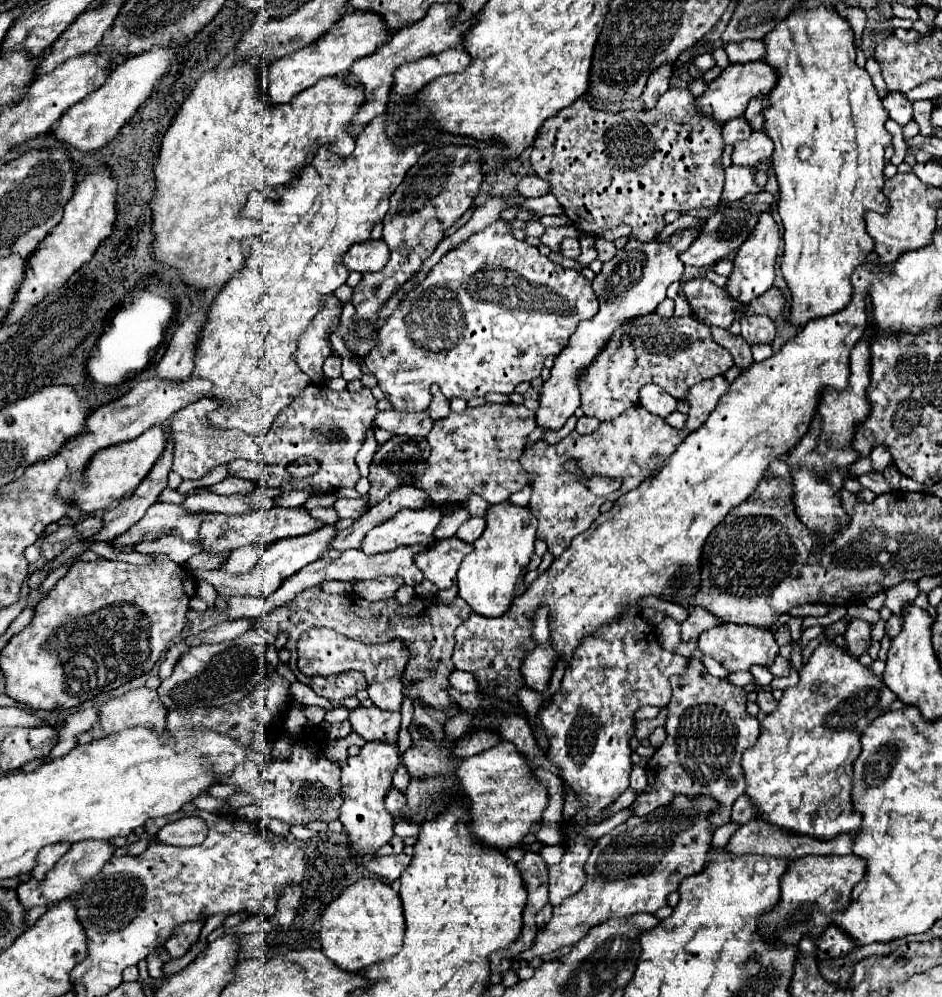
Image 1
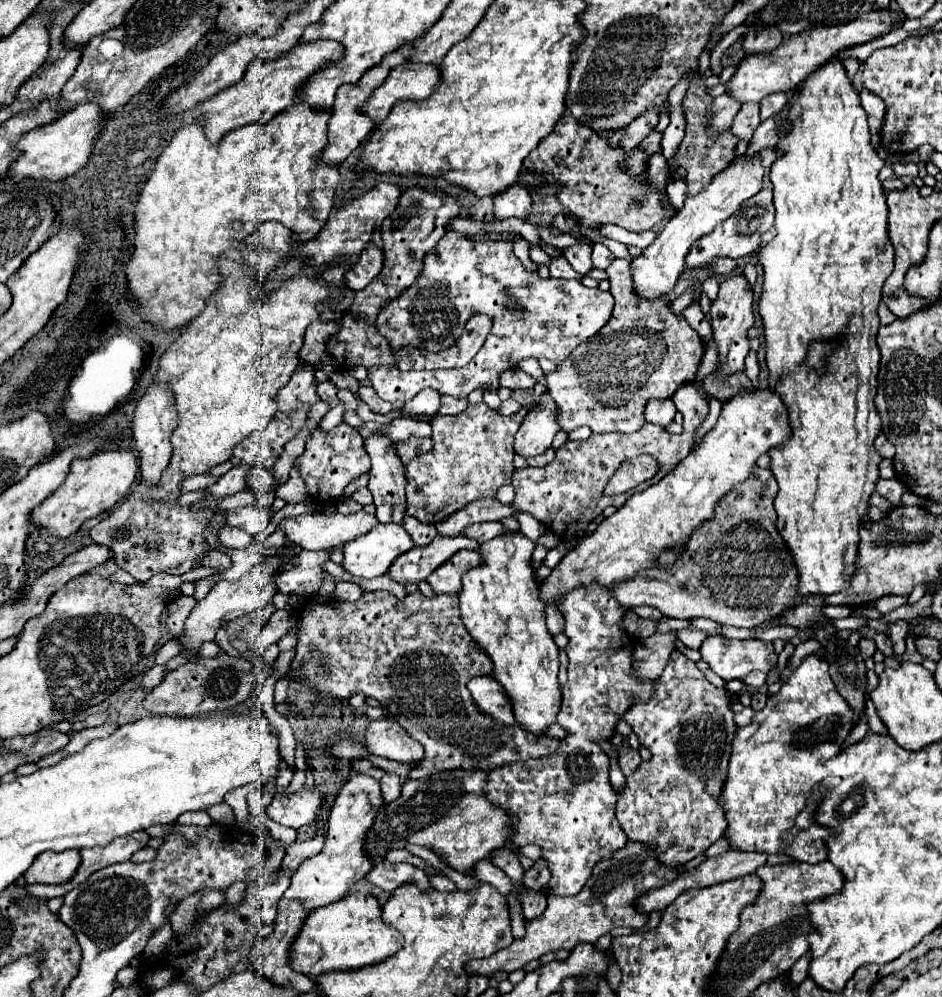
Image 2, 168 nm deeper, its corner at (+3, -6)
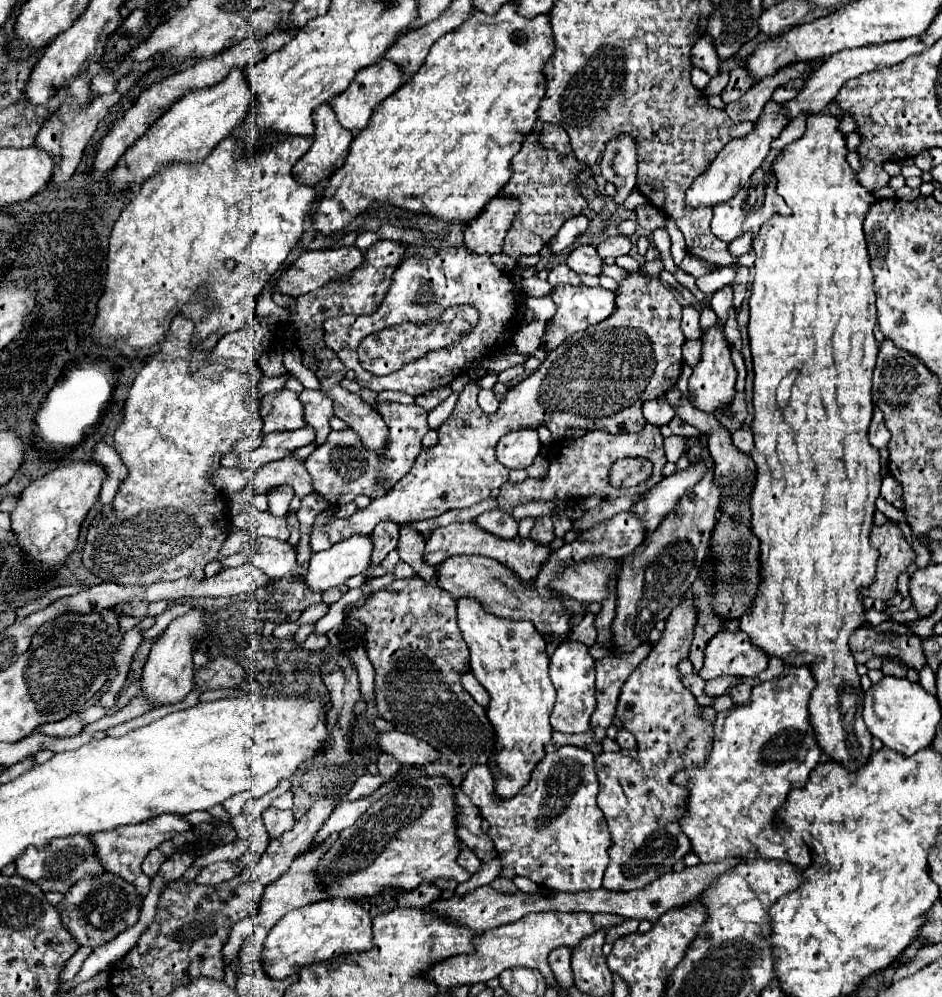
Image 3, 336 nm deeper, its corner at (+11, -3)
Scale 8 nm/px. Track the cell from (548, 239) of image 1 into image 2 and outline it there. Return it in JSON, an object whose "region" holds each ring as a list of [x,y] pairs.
{"region":[[[559,257],[559,259],[551,259],[551,267],[549,267],[549,271],[551,271],[551,277],[581,281],[581,275],[579,275],[575,269],[571,269],[571,265],[569,265],[563,257]]]}

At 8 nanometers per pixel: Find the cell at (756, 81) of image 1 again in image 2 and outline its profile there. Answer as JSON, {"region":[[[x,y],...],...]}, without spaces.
{"region":[[[875,9],[863,13],[861,17],[835,25],[835,27],[817,27],[813,31],[803,31],[799,35],[791,35],[777,49],[765,53],[753,53],[741,61],[733,79],[727,85],[727,93],[733,93],[741,103],[759,103],[763,97],[777,91],[793,91],[801,85],[817,67],[825,65],[839,51],[845,51],[855,45],[863,45],[873,41],[879,35],[885,35],[895,23],[899,23],[899,13],[891,9]]]}

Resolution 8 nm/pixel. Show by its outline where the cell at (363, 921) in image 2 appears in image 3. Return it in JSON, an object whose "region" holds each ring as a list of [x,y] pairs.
{"region":[[[327,898],[285,914],[265,938],[263,968],[265,974],[283,980],[297,974],[303,966],[323,962],[341,954],[367,952],[373,948],[371,916],[351,898]]]}

